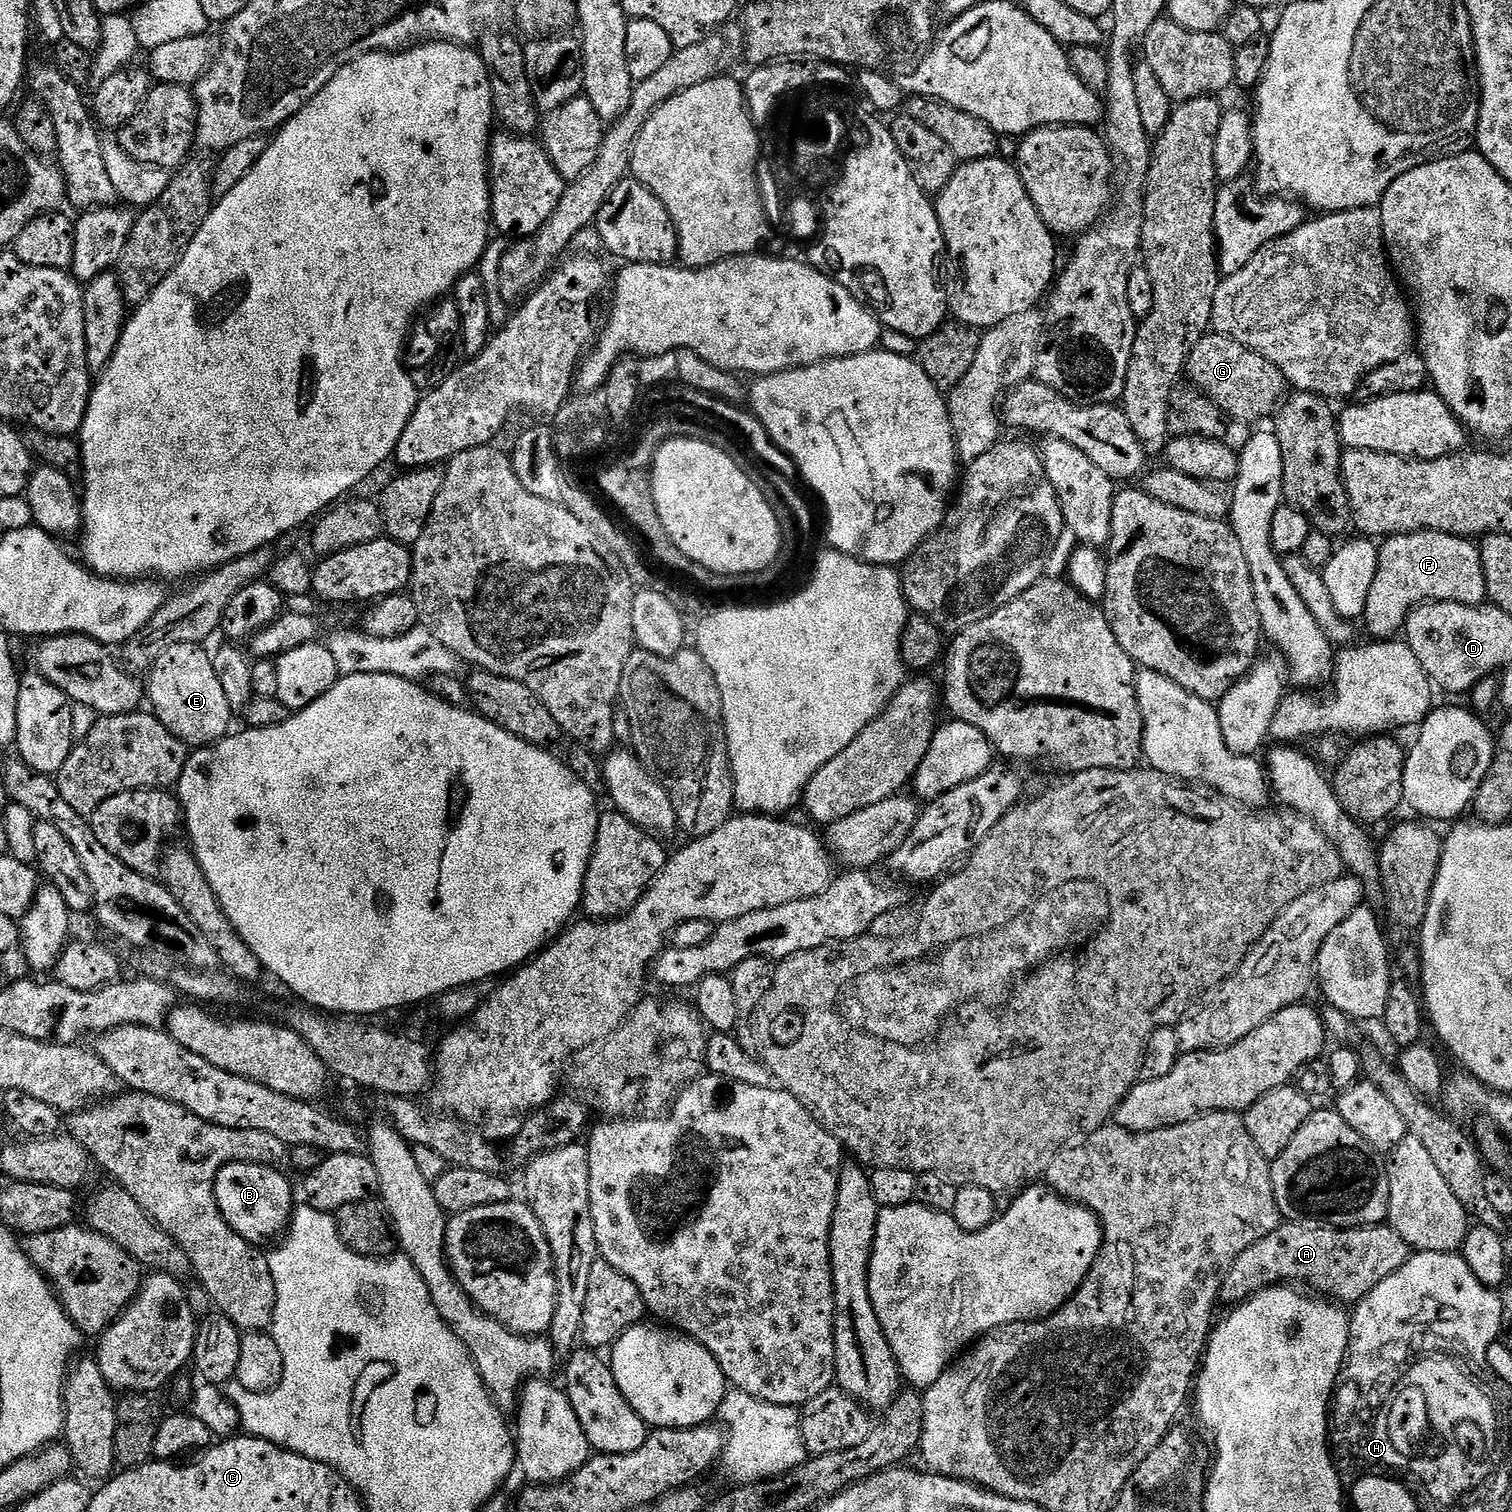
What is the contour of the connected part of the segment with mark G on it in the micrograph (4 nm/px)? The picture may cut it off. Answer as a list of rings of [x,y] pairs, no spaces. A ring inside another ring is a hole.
[[[1203,336],[1190,354],[1186,376],[1233,421],[1253,422],[1271,417],[1286,396],[1286,381],[1278,366],[1228,336]]]

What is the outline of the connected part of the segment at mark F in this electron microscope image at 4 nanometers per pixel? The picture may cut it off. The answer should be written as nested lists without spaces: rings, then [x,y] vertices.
[[[1408,532],[1405,536],[1390,536],[1379,545],[1378,574],[1374,574],[1374,586],[1370,586],[1370,598],[1362,624],[1368,627],[1373,641],[1391,641],[1401,635],[1408,615],[1419,604],[1474,604],[1485,603],[1488,591],[1486,578],[1482,570],[1480,549],[1471,539],[1462,536],[1451,536],[1445,532]]]

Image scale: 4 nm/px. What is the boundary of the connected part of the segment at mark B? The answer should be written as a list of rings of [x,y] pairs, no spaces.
[[[227,1164],[216,1176],[216,1201],[228,1225],[246,1242],[257,1246],[264,1246],[267,1240],[275,1241],[287,1229],[294,1211],[291,1182],[280,1170],[266,1164]]]

